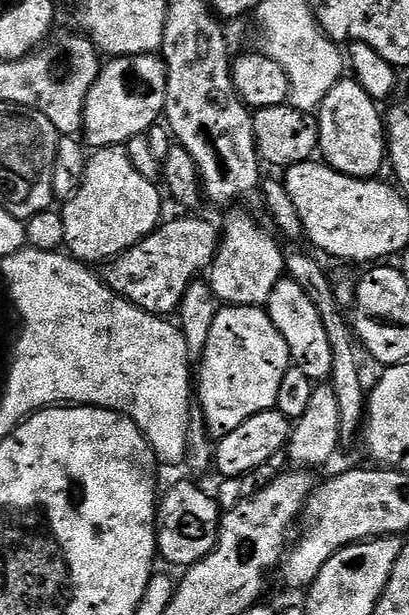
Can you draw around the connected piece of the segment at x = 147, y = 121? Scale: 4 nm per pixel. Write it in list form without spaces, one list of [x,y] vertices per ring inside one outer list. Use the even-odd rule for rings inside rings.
[[[143,53],[139,57],[110,58],[85,99],[82,140],[92,150],[126,146],[126,141],[150,134],[151,128],[160,124],[166,107],[167,67],[162,56]]]

